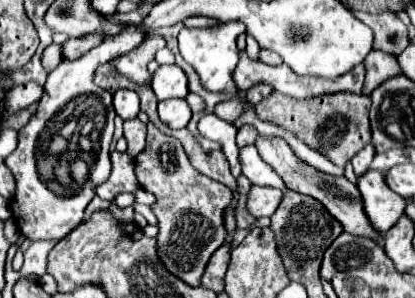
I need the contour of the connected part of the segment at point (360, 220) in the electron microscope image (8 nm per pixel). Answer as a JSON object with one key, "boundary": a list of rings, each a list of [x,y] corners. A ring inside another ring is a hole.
{"boundary":[[[259,135],[255,141],[255,147],[259,149],[261,159],[265,159],[265,163],[275,169],[275,173],[283,179],[285,187],[303,195],[309,195],[313,199],[317,199],[319,203],[323,203],[323,207],[333,215],[333,219],[337,219],[343,227],[345,233],[357,235],[357,237],[369,237],[375,239],[379,245],[383,245],[383,237],[379,237],[379,233],[371,227],[367,215],[363,215],[363,199],[359,199],[359,189],[355,187],[355,183],[351,183],[345,177],[333,177],[327,173],[317,171],[315,167],[307,165],[305,161],[301,161],[293,149],[287,145],[287,141],[283,137],[263,137]]]}

